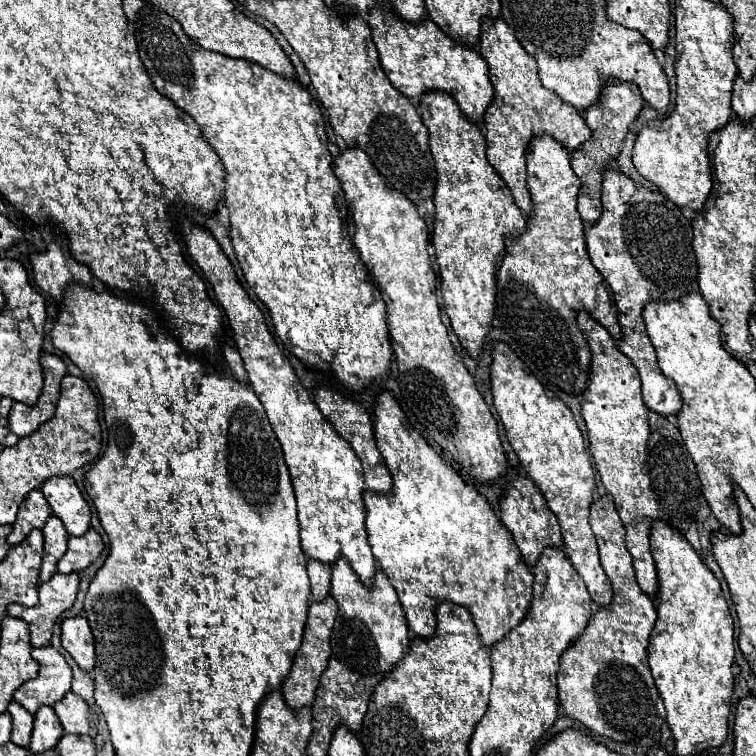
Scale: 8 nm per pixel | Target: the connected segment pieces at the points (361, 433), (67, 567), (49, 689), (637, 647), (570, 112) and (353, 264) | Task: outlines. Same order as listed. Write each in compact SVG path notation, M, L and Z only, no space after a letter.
M328 387L316 389L314 401L316 401L318 409L322 411L322 415L332 423L332 427L336 429L336 433L352 445L354 453L358 455L358 459L360 459L360 463L362 463L362 467L364 467L366 487L368 487L372 493L390 495L390 493L392 493L392 477L390 477L390 473L388 473L388 469L386 469L384 457L380 455L380 451L378 451L378 447L376 447L374 427L372 427L370 415L364 411L364 407L360 407L360 405L354 403L354 401L344 399L342 395L338 395L336 391L332 391L332 389L328 389Z
M88 529L80 537L70 537L66 555L58 561L60 573L78 573L92 565L104 551L104 541L98 531Z
M50 645L32 649L32 657L40 663L38 677L26 681L14 693L14 701L18 701L30 713L36 713L42 705L54 705L64 699L64 695L72 687L72 669L66 669L70 665Z
M598 491L594 493L590 525L600 547L600 563L612 581L614 599L612 605L598 609L588 621L584 635L562 653L558 697L564 713L570 719L578 719L594 737L632 743L646 737L656 721L658 689L648 665L648 645L656 625L656 607L636 583L634 563L624 545L626 529L612 497L598 495Z
M484 17L478 53L486 59L490 69L490 81L496 89L494 101L490 103L484 115L488 143L486 155L490 165L500 173L500 177L510 187L516 205L526 215L532 215L534 203L526 187L526 149L530 141L540 135L550 135L558 143L562 143L568 149L568 153L574 153L582 143L586 143L592 137L592 133L576 109L564 105L554 93L544 89L544 85L538 79L536 61L522 49L522 45L516 41L512 29L504 23L504 19Z
M144 5L138 11L138 17L134 21L134 35L138 41L138 53L146 65L148 75L154 81L154 87L160 95L166 95L176 107L180 107L184 113L188 113L200 127L204 139L208 141L208 145L218 153L224 171L226 171L226 195L224 195L224 203L230 209L230 225L232 225L232 245L238 257L238 263L246 275L248 287L256 293L256 297L268 307L272 323L276 327L276 335L280 337L280 341L284 343L284 347L296 355L306 367L316 369L320 373L330 373L332 377L336 377L336 381L340 385L344 385L348 391L352 393L360 393L364 391L370 383L384 379L390 373L390 365L392 365L392 337L390 337L390 329L388 329L388 321L386 321L386 303L382 301L382 295L378 291L378 287L372 283L366 265L362 263L356 245L350 239L348 233L348 205L344 201L344 189L340 179L334 173L334 159L330 155L328 149L328 137L324 131L324 119L320 113L318 103L312 99L312 95L294 79L284 79L272 71L264 71L260 69L260 65L248 63L244 59L230 59L226 55L218 55L214 51L206 51L200 45L192 43L190 37L182 31L182 27L178 25L178 53L174 51L174 19L152 7L152 5Z

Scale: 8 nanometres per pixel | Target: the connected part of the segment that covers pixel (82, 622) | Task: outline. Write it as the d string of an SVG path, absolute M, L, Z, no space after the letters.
M72 617L62 623L62 647L84 671L94 667L94 637L86 617Z

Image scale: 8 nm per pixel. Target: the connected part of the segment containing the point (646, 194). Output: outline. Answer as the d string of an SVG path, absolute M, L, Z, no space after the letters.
M610 167L604 171L602 183L602 217L586 229L586 247L592 265L602 273L614 295L618 323L624 333L618 349L640 373L644 405L664 417L678 415L682 407L680 391L658 367L642 309L648 301L676 301L690 291L698 293L698 265L692 249L690 221L662 193L650 191Z

